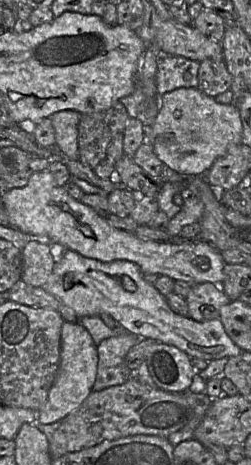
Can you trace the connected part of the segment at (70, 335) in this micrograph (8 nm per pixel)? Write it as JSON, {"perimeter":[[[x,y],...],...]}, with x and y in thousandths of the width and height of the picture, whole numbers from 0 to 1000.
{"perimeter":[[[255,690],[243,714],[243,748],[235,794],[191,856],[151,884],[147,908],[203,912],[247,903],[271,890],[319,875],[367,843],[390,787],[386,742],[355,714],[311,692]]]}

